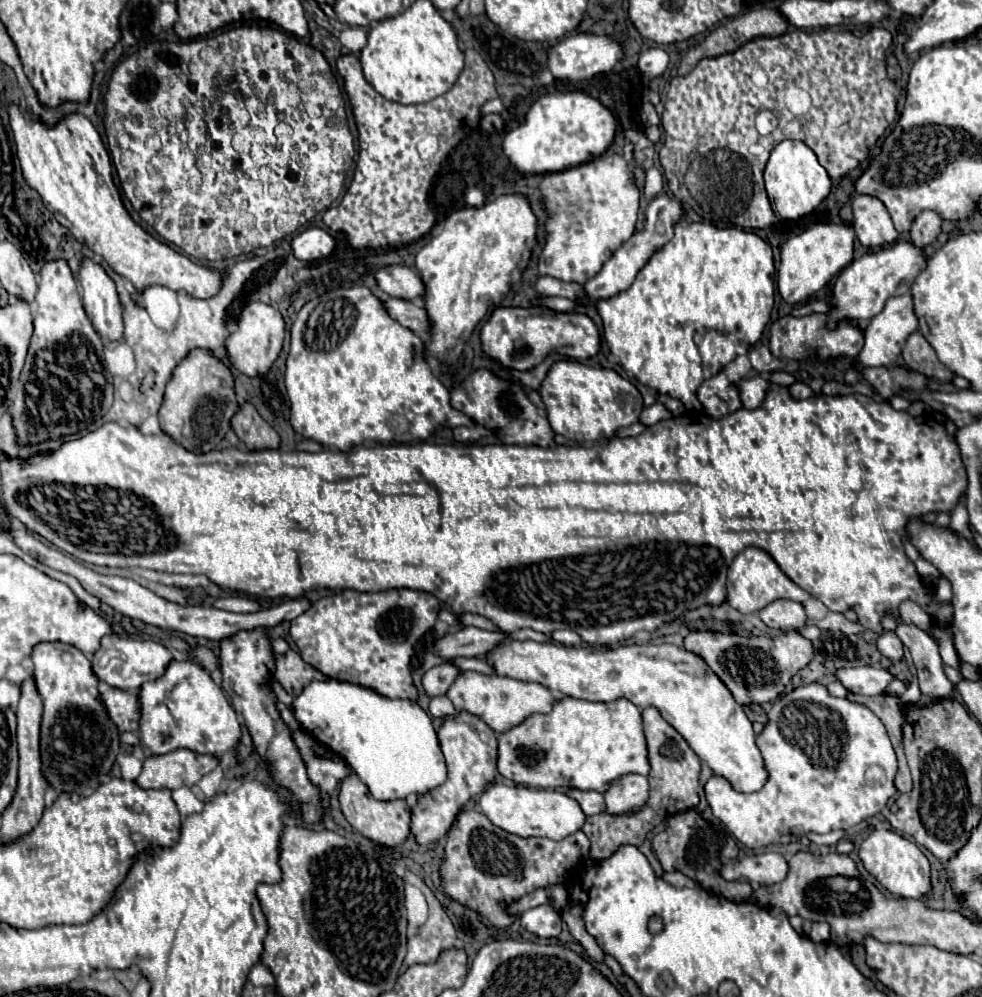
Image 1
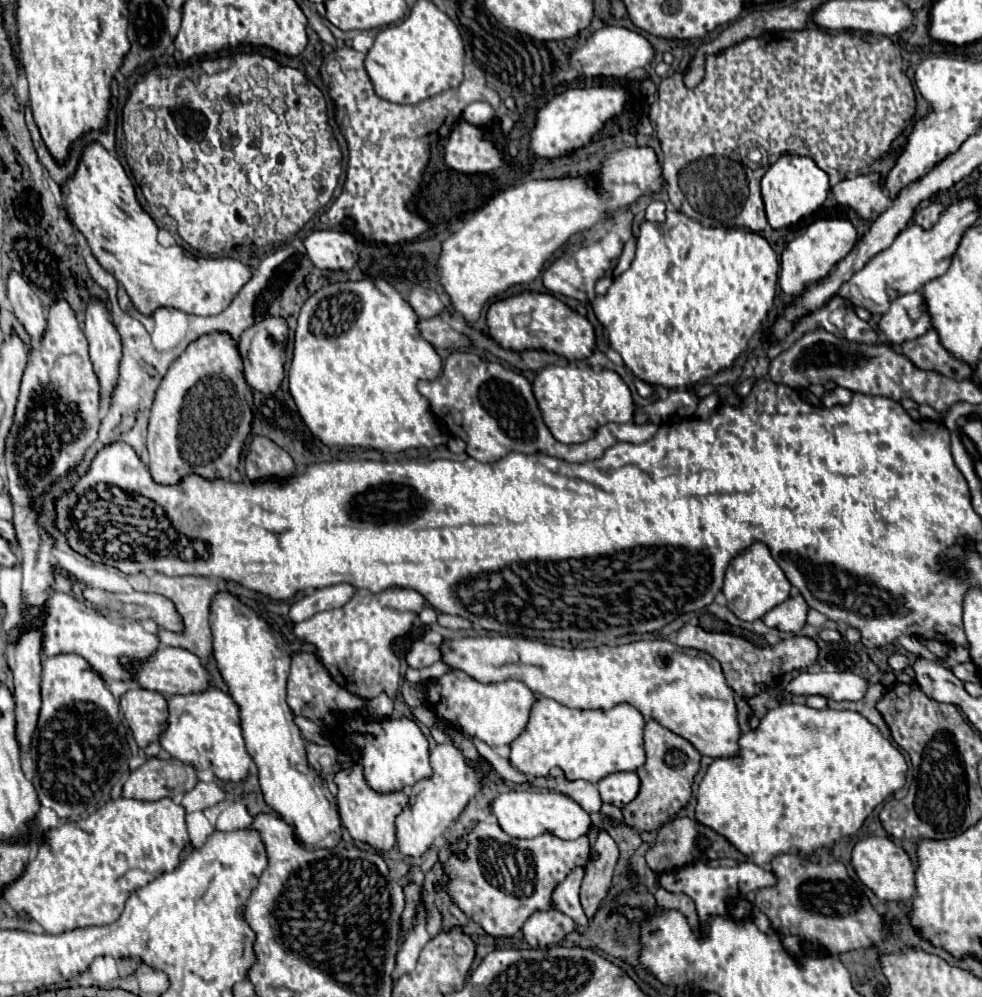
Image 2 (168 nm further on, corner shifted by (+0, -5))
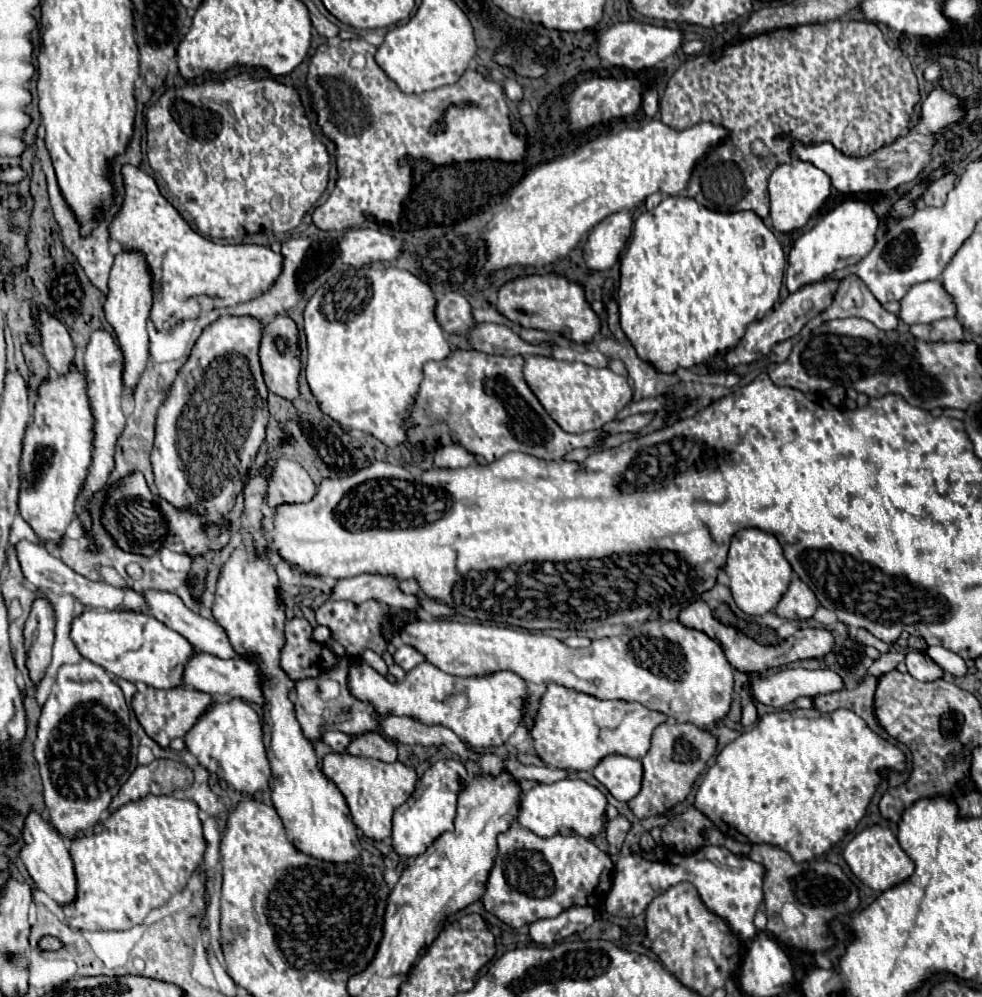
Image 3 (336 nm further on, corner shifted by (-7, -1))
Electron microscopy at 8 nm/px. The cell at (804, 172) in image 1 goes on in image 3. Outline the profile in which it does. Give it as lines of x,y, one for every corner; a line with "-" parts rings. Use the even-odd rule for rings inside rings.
793,158
789,164
779,164
769,178
771,196
771,224
777,232
791,232
803,228
809,218
821,208
831,194
831,178
815,168
811,162

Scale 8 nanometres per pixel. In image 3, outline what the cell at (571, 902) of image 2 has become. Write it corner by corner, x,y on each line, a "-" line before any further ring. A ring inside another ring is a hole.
617,816
615,820
611,820
607,824
607,854
609,856
619,854
621,844
623,844
625,834
629,832
629,828
631,828
631,824
623,816

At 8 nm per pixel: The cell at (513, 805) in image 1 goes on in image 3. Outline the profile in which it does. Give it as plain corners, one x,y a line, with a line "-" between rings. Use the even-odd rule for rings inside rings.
565,778
555,784
535,784
529,792
521,794
517,822
541,838
555,836
559,832
575,832
579,836
591,838
603,828
603,814
607,808
607,798
591,784
579,778

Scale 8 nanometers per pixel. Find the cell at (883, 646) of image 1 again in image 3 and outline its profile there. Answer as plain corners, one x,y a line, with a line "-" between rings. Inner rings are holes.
917,650
907,652
905,664
907,664
909,674
915,676
917,680
923,680
923,682
937,680
943,676
943,670
931,658
923,652
917,652

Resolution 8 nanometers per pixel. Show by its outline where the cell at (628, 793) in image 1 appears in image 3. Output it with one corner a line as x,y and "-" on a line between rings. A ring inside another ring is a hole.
607,756
603,758
597,768
593,770
593,776
621,802
629,802
639,794
643,768
639,760
627,758
627,756

